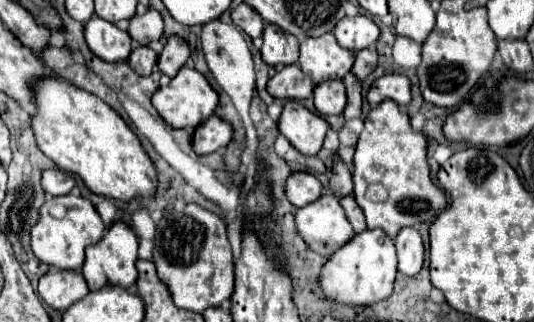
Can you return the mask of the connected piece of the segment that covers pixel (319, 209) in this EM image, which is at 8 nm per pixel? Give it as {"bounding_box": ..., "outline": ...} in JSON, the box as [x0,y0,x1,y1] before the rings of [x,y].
{"bounding_box":[295,195,355,257],"outline":[[[323,195],[311,205],[301,207],[295,221],[305,243],[325,257],[333,255],[355,235],[335,195]]]}

